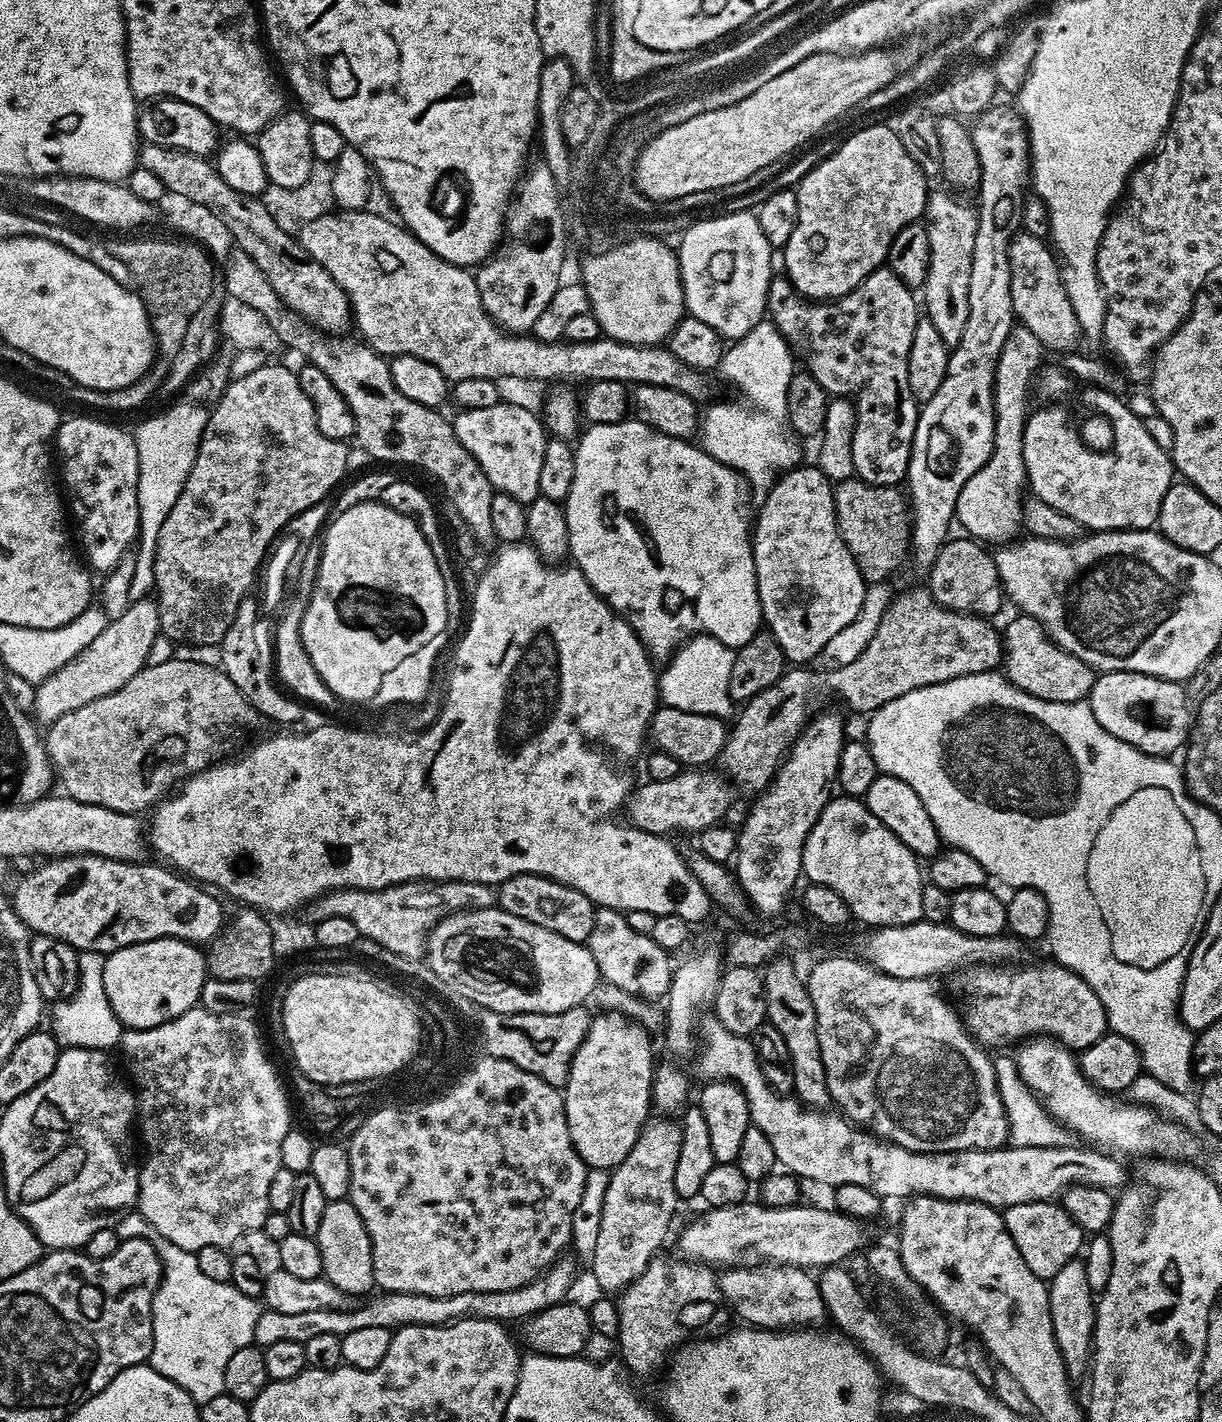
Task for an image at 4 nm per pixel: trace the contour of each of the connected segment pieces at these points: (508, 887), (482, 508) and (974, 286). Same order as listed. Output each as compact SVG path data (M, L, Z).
M522 874L503 880L495 893L496 904L507 914L514 914L517 918L524 918L527 922L552 930L574 943L584 944L594 930L596 905L590 902L590 898L586 898L586 894L562 882L554 882L545 876Z
M232 232L228 236L228 240L224 240L224 252L215 252L211 257L217 265L228 264L228 269L225 272L223 269L222 272L223 279L225 276L229 280L228 289L226 289L227 295L238 298L253 310L258 310L266 318L266 322L270 324L272 333L281 345L285 344L286 347L293 348L298 355L305 356L303 359L307 363L318 366L318 370L322 370L322 374L326 374L326 378L330 378L330 382L334 382L334 386L338 386L342 398L346 398L346 406L350 406L350 410L354 414L354 422L356 423L355 439L360 440L361 446L374 459L385 460L388 463L385 465L413 464L414 467L429 472L444 487L449 502L452 503L459 516L457 519L466 525L475 540L477 542L491 541L494 537L494 526L491 521L491 499L495 489L486 474L482 473L482 468L478 462L475 462L474 456L462 446L462 442L456 437L456 432L452 429L451 423L447 419L444 421L439 416L441 413L437 409L422 406L422 402L410 402L410 398L406 398L406 394L400 393L398 386L394 386L394 378L390 378L389 361L381 356L379 352L368 347L359 339L356 339L357 341L344 340L348 338L318 332L311 324L300 319L296 313L287 311L279 294L274 290L274 286L270 286L270 282L262 274L262 270L258 270L254 258L250 258L246 254L246 250L236 246L236 239Z
M993 106L981 116L975 117L970 128L974 150L978 150L978 162L982 166L978 189L978 234L974 236L974 262L970 266L970 318L966 318L966 331L958 346L948 353L946 378L942 378L942 386L938 386L934 398L919 405L916 414L914 442L906 477L906 495L912 513L910 552L913 557L916 555L917 562L924 570L931 569L940 553L940 547L949 539L948 527L954 524L956 503L958 494L962 494L962 486L969 484L979 474L994 450L996 367L1002 354L1002 346L1006 346L1006 338L1014 327L1010 298L1010 242L1021 231L1024 222L1025 197L1020 196L1020 191L1024 187L1027 189L1030 184L1030 149L1024 117L1015 107L1000 107Z

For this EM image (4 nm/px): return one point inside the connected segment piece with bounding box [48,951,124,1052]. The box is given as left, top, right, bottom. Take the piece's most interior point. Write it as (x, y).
(86, 1020)

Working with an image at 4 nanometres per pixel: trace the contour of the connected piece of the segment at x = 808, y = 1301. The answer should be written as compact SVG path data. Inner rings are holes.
M757 1262L751 1266L728 1266L719 1273L720 1295L745 1325L769 1330L800 1330L825 1319L826 1309L817 1277L807 1268L789 1264Z

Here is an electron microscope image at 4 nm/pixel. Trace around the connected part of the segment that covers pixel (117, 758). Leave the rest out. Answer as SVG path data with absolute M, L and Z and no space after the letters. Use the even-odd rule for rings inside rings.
M173 658L157 665L145 664L142 670L138 670L138 674L134 674L134 678L130 678L130 682L126 682L126 686L114 690L114 694L106 694L106 698L94 698L94 702L86 702L86 706L78 706L78 710L70 710L70 714L62 714L62 718L58 718L53 724L47 725L42 739L44 748L48 752L48 760L52 763L55 779L58 784L64 787L61 789L67 795L73 796L78 802L101 804L110 810L140 814L143 813L143 808L155 809L160 801L168 799L188 777L195 776L203 768L208 768L211 764L217 763L227 753L224 751L228 748L228 739L235 732L240 732L243 728L252 728L256 723L261 723L261 720L260 713L254 710L254 706L250 706L250 702L238 690L238 686L234 686L234 682L230 682L228 675L219 667L213 666L211 668L210 665L199 664L196 660Z

